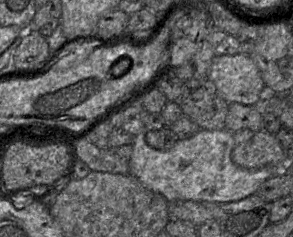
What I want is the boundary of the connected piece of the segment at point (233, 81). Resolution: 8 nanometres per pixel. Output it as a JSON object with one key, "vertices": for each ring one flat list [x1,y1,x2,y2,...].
{"vertices":[[241,52,234,55,215,55,208,79,229,104,263,105,266,87,251,55]]}

